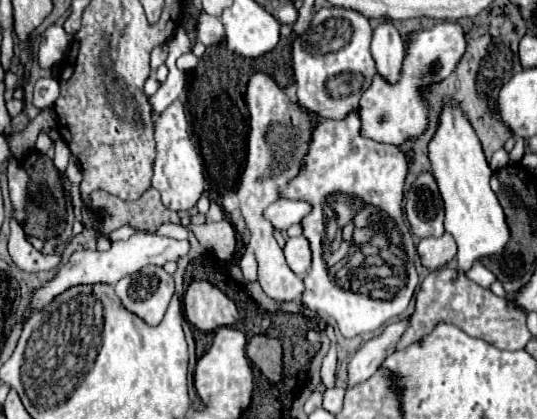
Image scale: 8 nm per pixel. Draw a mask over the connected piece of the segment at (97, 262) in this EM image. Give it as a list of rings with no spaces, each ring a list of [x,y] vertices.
[[[137,229],[129,239],[123,241],[111,241],[111,247],[107,251],[91,251],[91,249],[81,249],[75,251],[69,261],[65,265],[61,265],[61,269],[41,287],[35,287],[29,299],[29,313],[35,313],[39,309],[43,309],[45,305],[49,305],[59,293],[67,291],[69,287],[75,285],[95,285],[95,283],[109,283],[115,285],[119,279],[123,279],[125,275],[137,273],[141,267],[147,265],[165,265],[167,261],[177,261],[179,257],[187,255],[189,251],[189,241],[183,239],[171,239],[171,237],[163,237],[151,231],[141,231]]]

